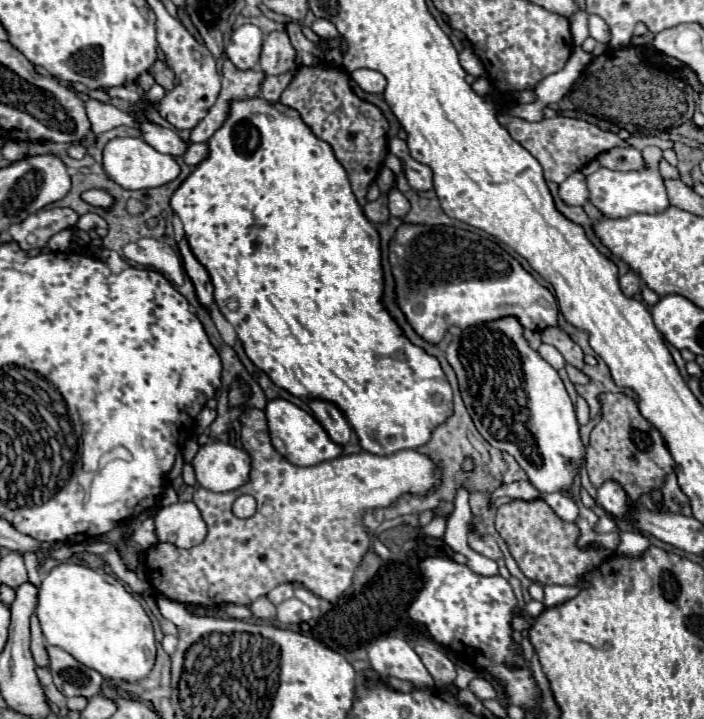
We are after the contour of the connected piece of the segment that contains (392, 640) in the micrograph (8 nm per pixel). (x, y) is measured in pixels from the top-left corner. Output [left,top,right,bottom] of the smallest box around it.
[368,636,434,688]

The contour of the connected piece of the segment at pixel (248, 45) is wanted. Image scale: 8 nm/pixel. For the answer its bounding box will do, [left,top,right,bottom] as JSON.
[226,24,262,70]

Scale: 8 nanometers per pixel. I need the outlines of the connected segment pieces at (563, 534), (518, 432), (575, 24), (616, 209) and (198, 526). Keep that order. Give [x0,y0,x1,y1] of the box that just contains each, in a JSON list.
[[496,500,596,586],[446,318,586,492],[570,10,588,46],[586,146,670,218],[154,502,206,548]]

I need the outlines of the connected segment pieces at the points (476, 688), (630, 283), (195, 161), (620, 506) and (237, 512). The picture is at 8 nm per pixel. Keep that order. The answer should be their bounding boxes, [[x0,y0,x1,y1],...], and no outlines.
[[468,676,496,700],[620,272,640,296],[184,144,208,166],[598,480,628,516],[232,496,256,518]]

